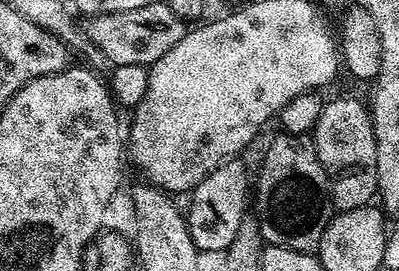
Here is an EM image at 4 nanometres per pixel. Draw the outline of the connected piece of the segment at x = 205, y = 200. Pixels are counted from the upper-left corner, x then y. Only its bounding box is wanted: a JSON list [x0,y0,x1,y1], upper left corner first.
[186,159,250,255]

